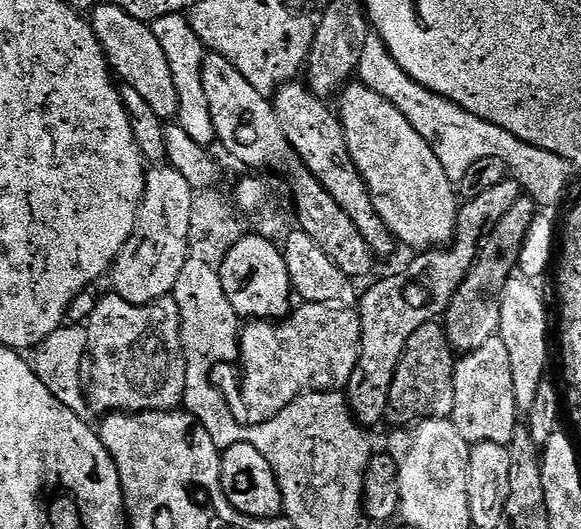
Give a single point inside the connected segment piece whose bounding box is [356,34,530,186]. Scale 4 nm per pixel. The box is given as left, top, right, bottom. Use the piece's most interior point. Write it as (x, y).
(458, 139)

